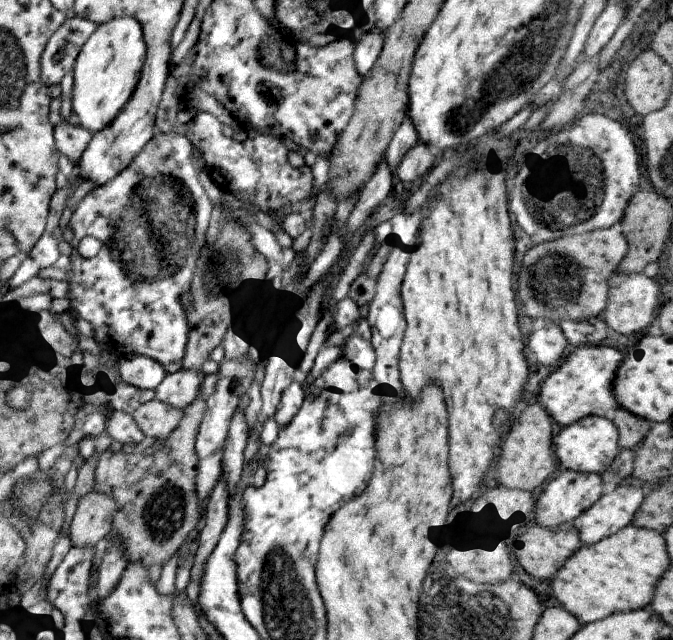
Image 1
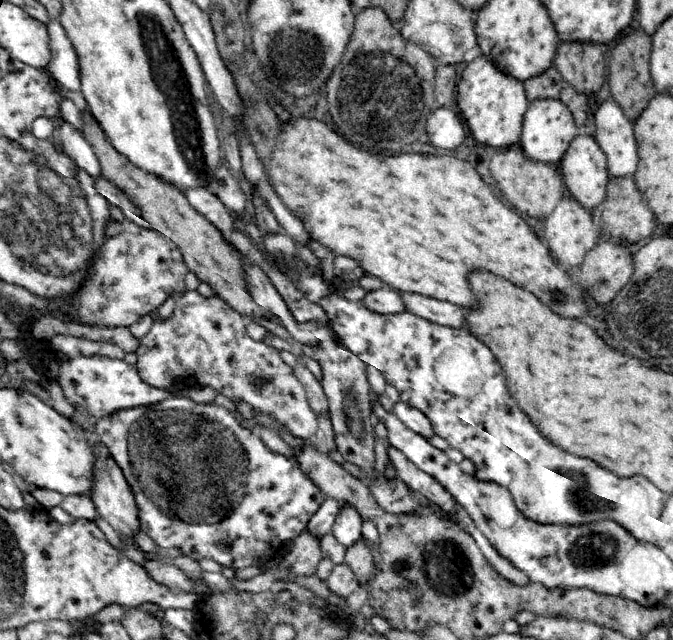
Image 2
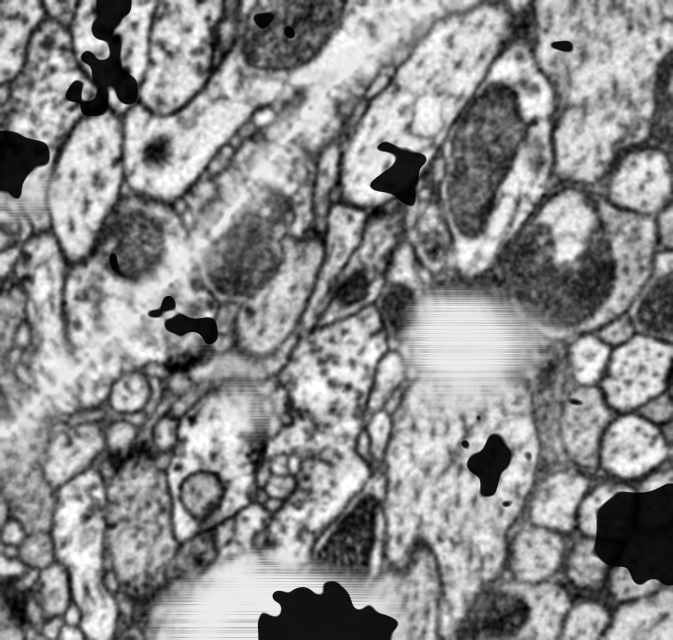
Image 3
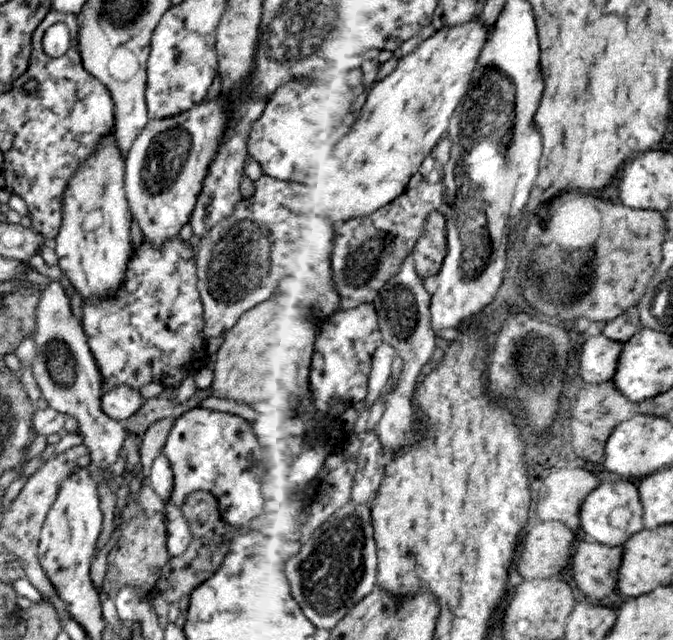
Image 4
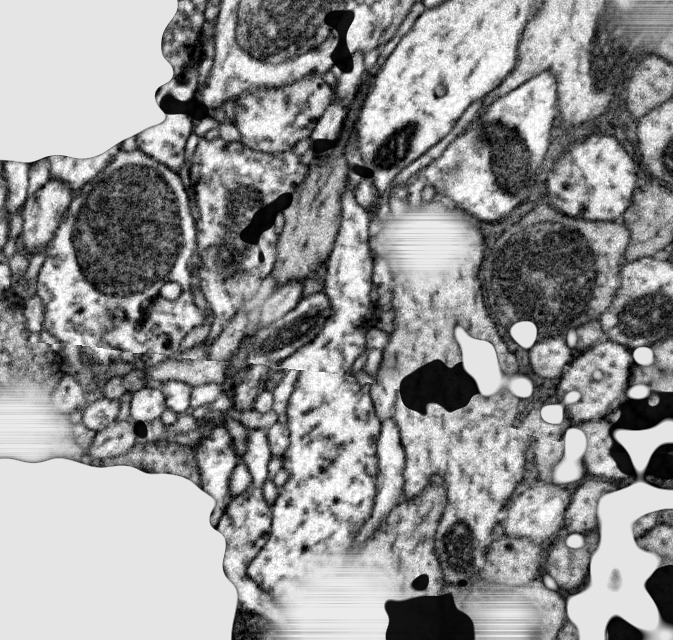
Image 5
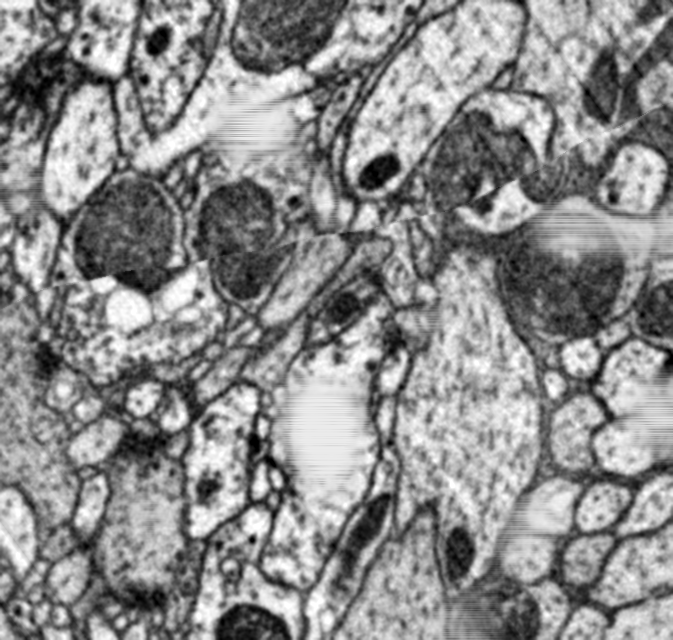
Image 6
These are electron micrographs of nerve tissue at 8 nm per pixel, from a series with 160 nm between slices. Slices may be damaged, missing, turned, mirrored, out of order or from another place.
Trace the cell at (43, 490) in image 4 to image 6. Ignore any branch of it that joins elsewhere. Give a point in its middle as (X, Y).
(97, 443)

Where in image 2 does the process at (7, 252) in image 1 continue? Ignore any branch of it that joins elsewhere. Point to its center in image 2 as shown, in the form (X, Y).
(140, 623)

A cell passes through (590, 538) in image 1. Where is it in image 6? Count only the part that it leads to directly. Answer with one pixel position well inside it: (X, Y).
(655, 501)

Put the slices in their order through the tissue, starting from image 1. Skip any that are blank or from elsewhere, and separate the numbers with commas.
1, 2, 5, 6, 3, 4

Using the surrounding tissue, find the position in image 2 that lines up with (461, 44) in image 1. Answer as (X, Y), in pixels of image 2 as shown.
(125, 84)

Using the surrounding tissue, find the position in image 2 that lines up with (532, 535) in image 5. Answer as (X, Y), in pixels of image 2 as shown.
(594, 234)

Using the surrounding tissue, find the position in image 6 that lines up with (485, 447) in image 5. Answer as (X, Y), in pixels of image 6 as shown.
(486, 441)

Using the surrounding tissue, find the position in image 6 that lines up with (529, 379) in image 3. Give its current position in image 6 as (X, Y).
(535, 381)

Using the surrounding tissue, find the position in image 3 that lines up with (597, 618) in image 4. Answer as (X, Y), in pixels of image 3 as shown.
(602, 622)

